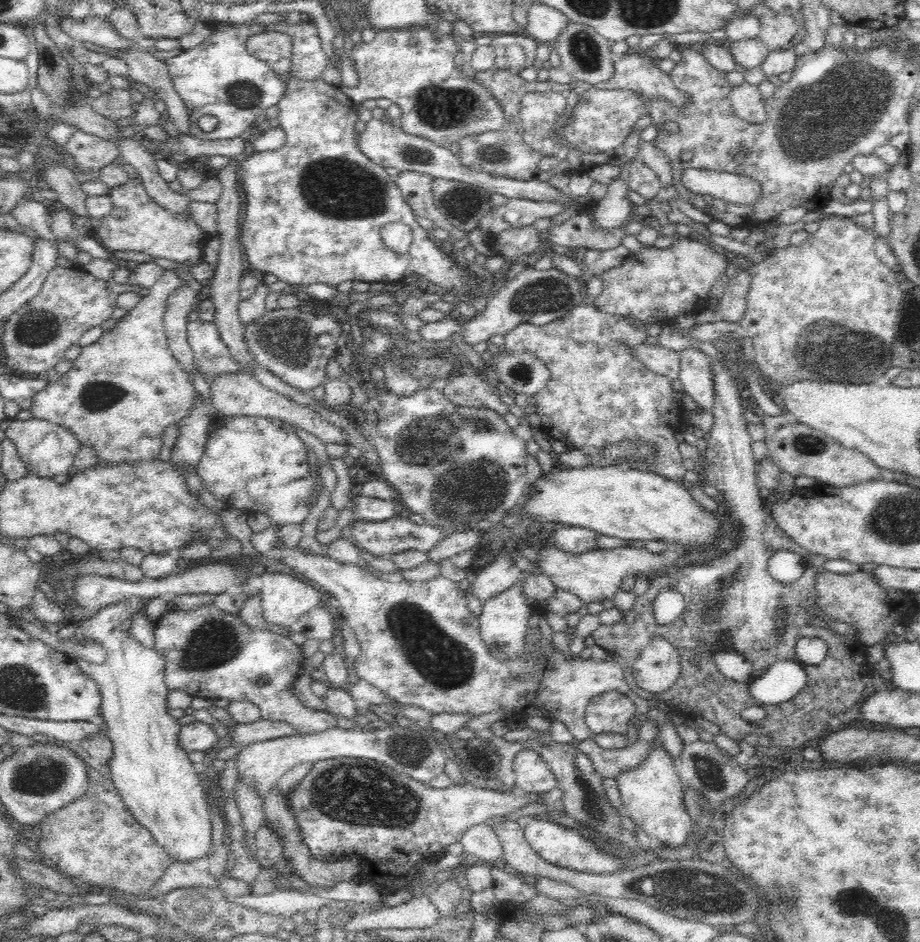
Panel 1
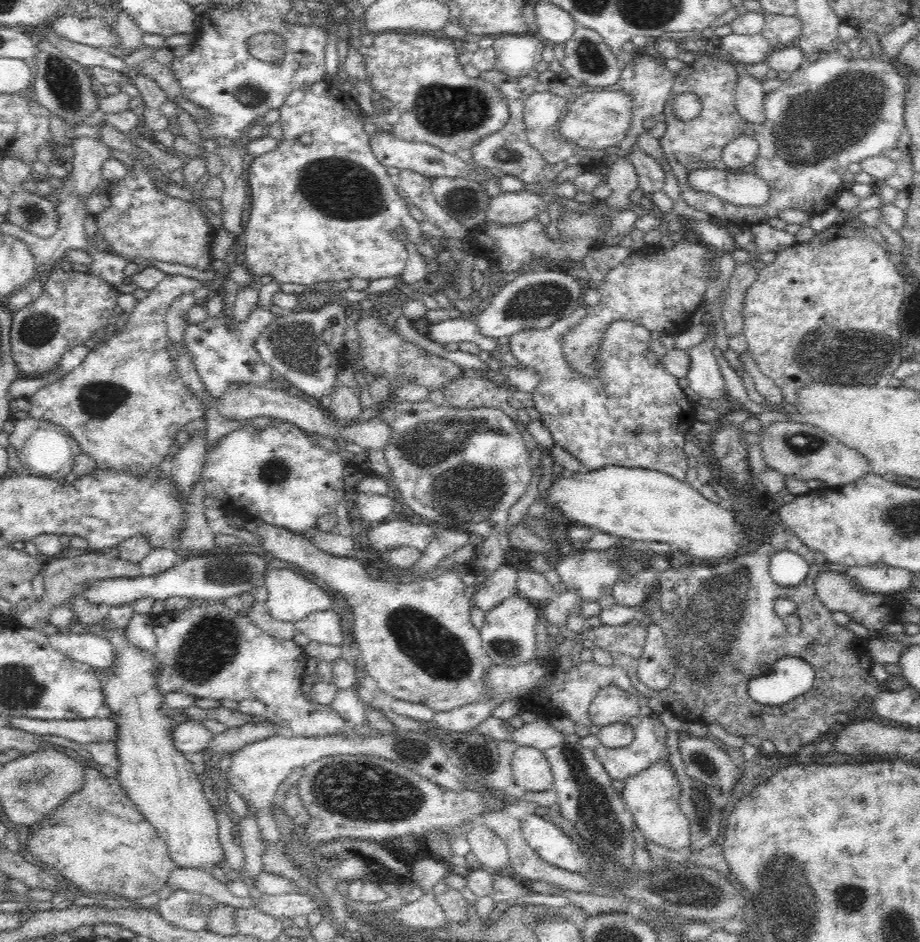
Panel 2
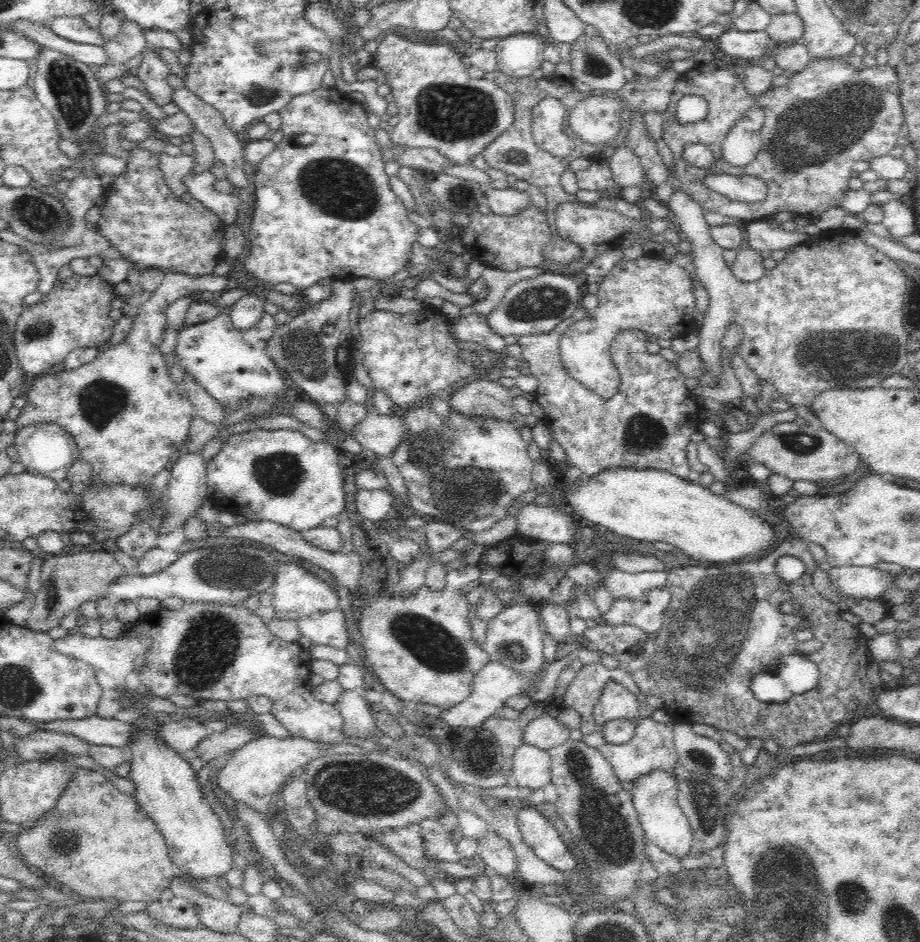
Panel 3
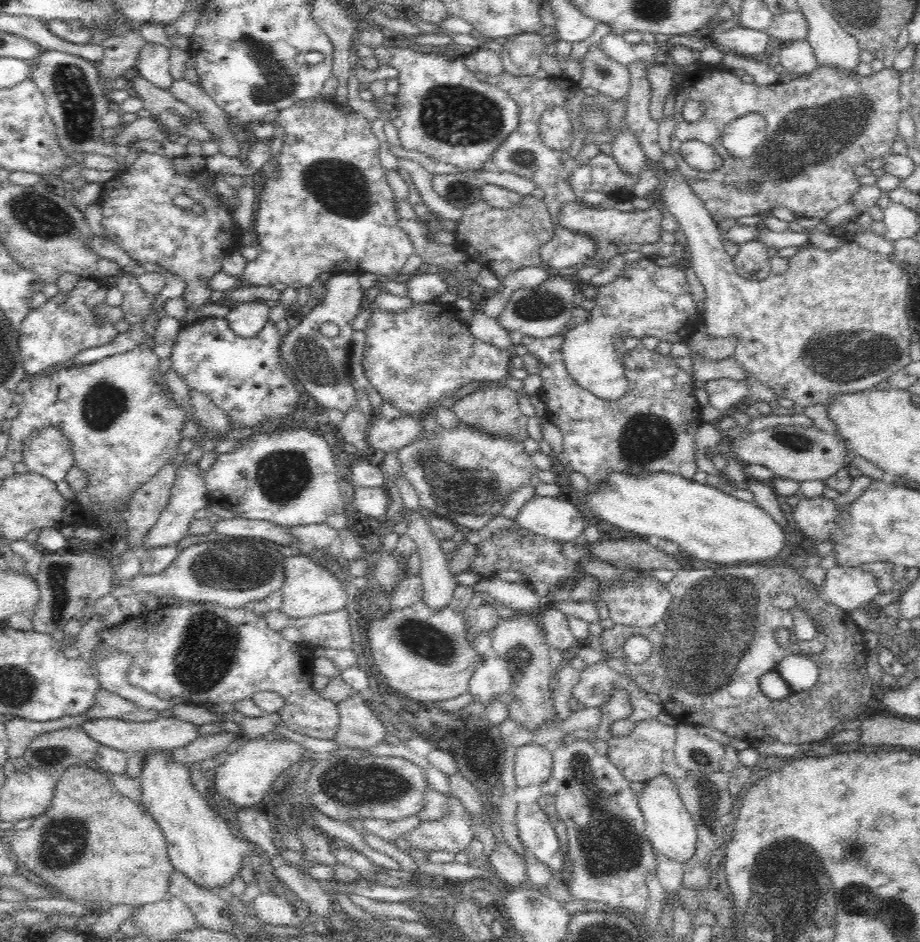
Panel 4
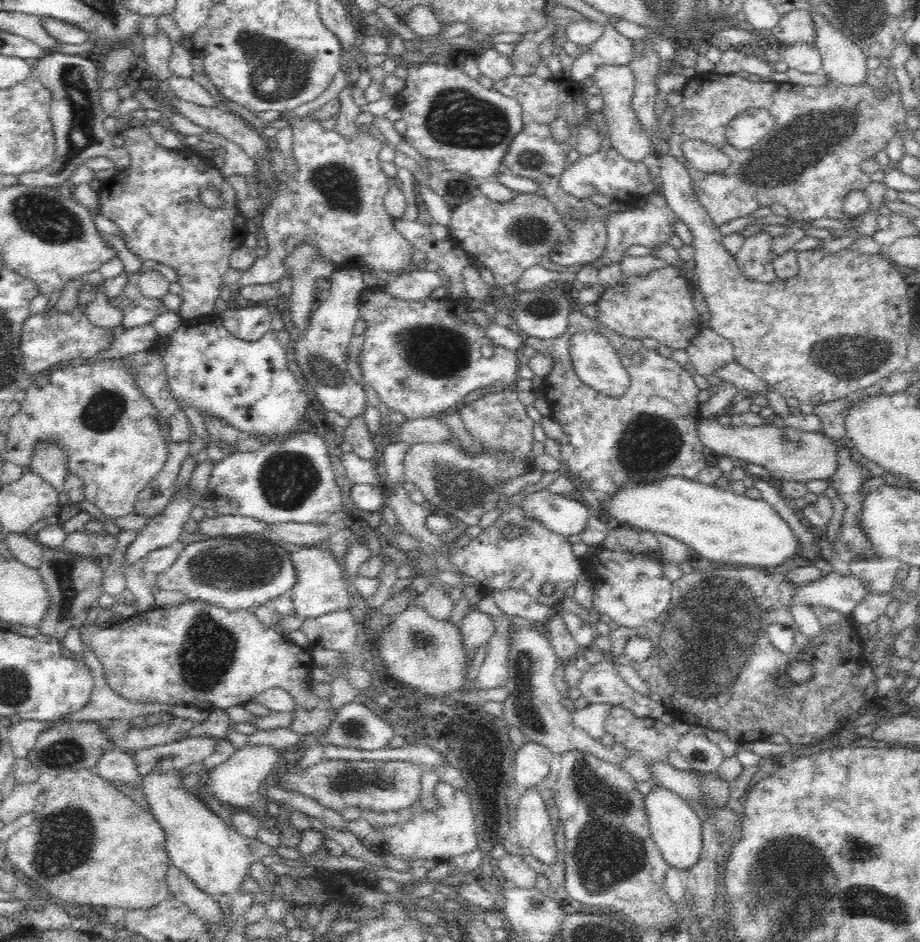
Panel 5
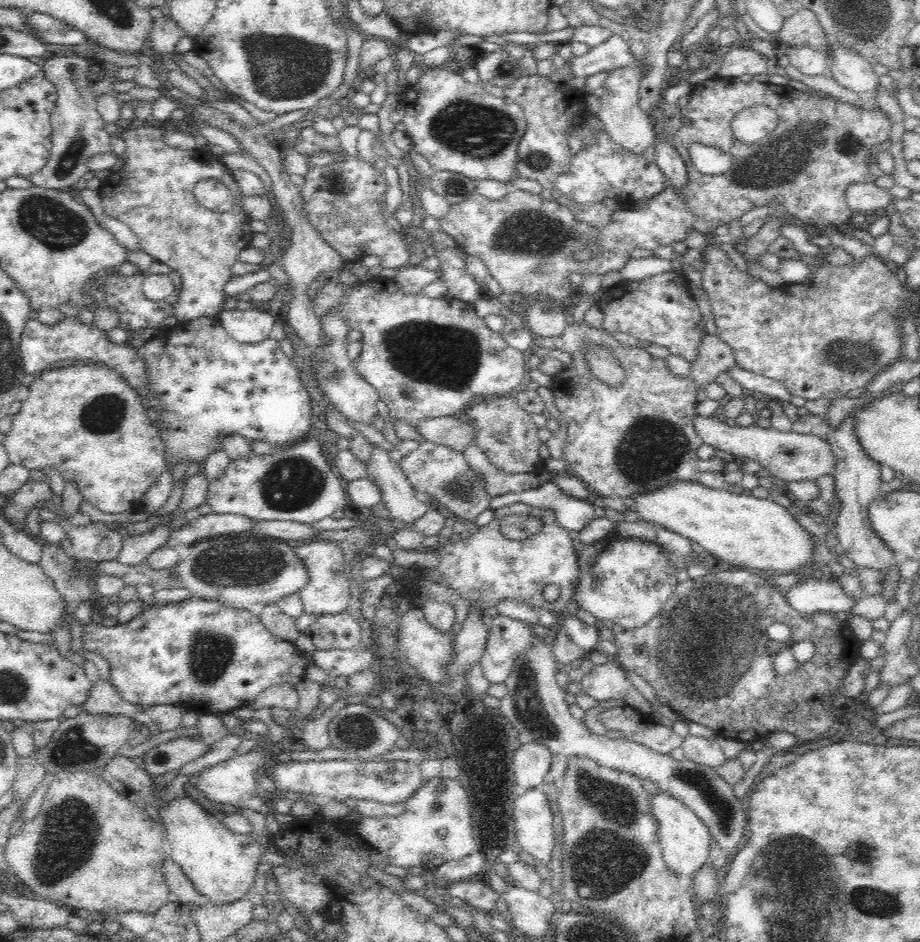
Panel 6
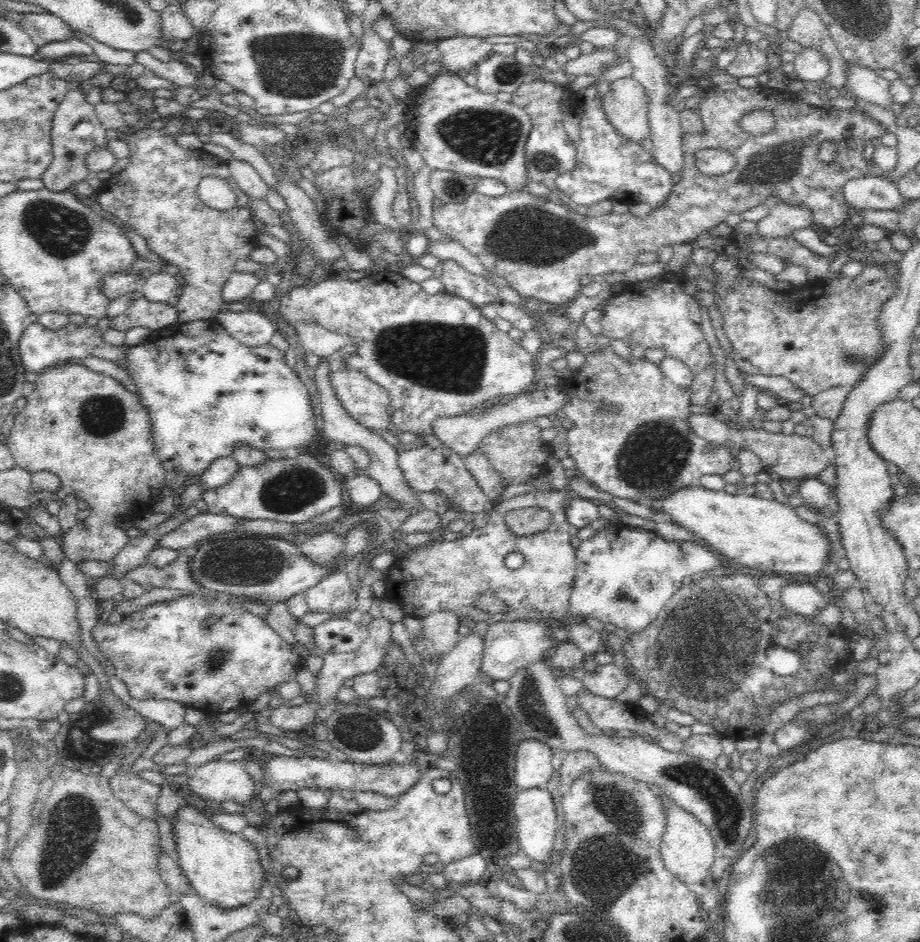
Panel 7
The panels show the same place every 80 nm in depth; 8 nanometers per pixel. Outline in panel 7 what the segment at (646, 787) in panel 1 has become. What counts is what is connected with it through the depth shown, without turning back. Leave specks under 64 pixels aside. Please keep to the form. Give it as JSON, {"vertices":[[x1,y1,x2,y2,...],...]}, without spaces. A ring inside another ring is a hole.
{"vertices":[[665,794,661,796,663,803,667,806,668,826,661,840,661,857,670,874,687,886,699,884,705,885,708,879,713,879,714,864,717,850,713,838,708,830,687,811,677,807,674,801]]}

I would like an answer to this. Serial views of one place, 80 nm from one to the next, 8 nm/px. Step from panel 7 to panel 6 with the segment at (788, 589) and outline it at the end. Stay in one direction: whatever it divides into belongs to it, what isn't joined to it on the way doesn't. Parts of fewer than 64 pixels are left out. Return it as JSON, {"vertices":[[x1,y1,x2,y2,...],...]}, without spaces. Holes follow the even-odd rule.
{"vertices":[[810,578,806,582,798,582,785,593,785,599,792,609,801,615,813,615,819,612,850,611,852,601,844,593,838,579,823,578,816,580]]}

